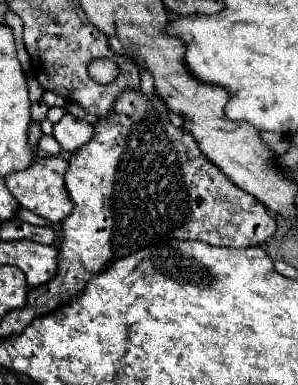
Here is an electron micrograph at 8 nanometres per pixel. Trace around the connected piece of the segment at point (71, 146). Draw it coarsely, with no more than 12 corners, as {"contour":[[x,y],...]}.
{"contour":[[72,114],[54,124],[54,138],[76,152],[94,136],[94,126]]}

